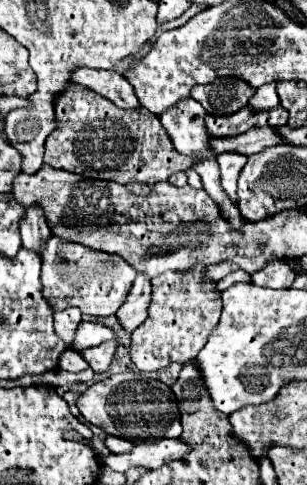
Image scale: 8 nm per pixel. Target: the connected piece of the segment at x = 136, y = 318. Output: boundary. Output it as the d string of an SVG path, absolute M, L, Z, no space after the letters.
M139 273L125 305L115 313L117 321L127 333L133 333L147 319L149 301L151 301L151 281L143 277L143 273Z

